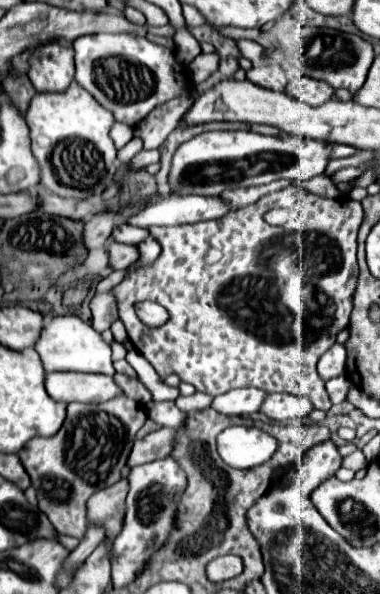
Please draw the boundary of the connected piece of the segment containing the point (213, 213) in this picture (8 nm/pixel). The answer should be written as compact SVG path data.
M192 194L190 198L162 198L156 204L150 204L142 212L134 214L128 224L140 228L192 224L200 220L216 220L234 210L236 208L232 208L232 204L224 198L206 198Z

